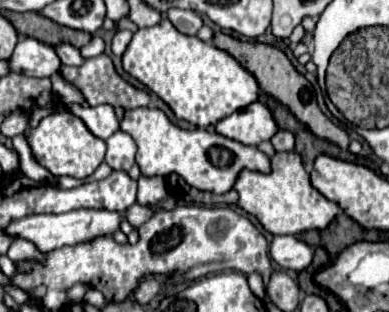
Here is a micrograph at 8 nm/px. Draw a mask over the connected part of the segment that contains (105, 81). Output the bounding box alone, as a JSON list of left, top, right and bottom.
[59,54,149,110]

